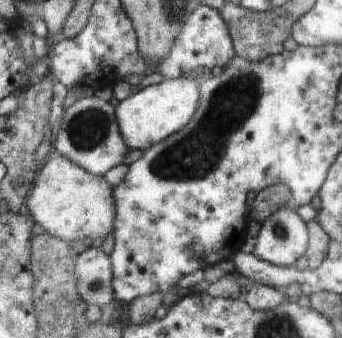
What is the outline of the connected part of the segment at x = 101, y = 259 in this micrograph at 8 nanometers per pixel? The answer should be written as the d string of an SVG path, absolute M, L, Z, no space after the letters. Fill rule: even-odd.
M97 247L85 251L77 259L77 274L80 295L89 306L97 305L102 309L113 305L116 291L113 286L115 274L111 255Z

